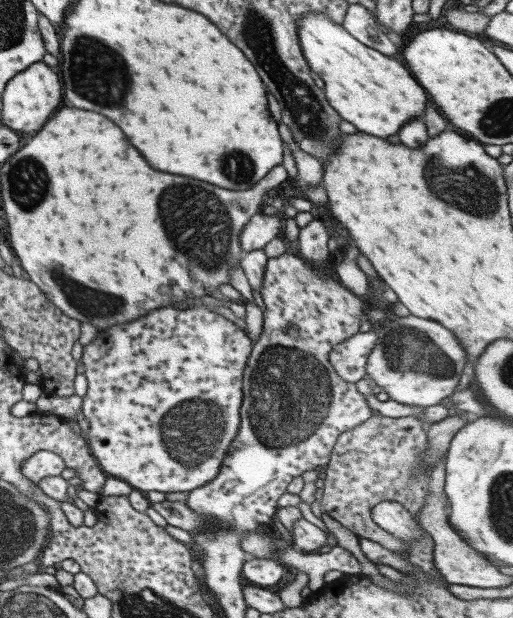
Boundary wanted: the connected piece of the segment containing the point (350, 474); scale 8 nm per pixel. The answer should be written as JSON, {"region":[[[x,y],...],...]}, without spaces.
{"region":[[[372,415],[359,427],[342,432],[323,472],[324,485],[318,491],[321,510],[356,537],[373,540],[391,552],[402,552],[404,542],[374,524],[370,513],[376,504],[392,500],[403,506],[415,523],[419,522],[417,515],[430,491],[430,473],[418,474],[417,460],[429,449],[426,431],[414,415],[402,418]]]}

